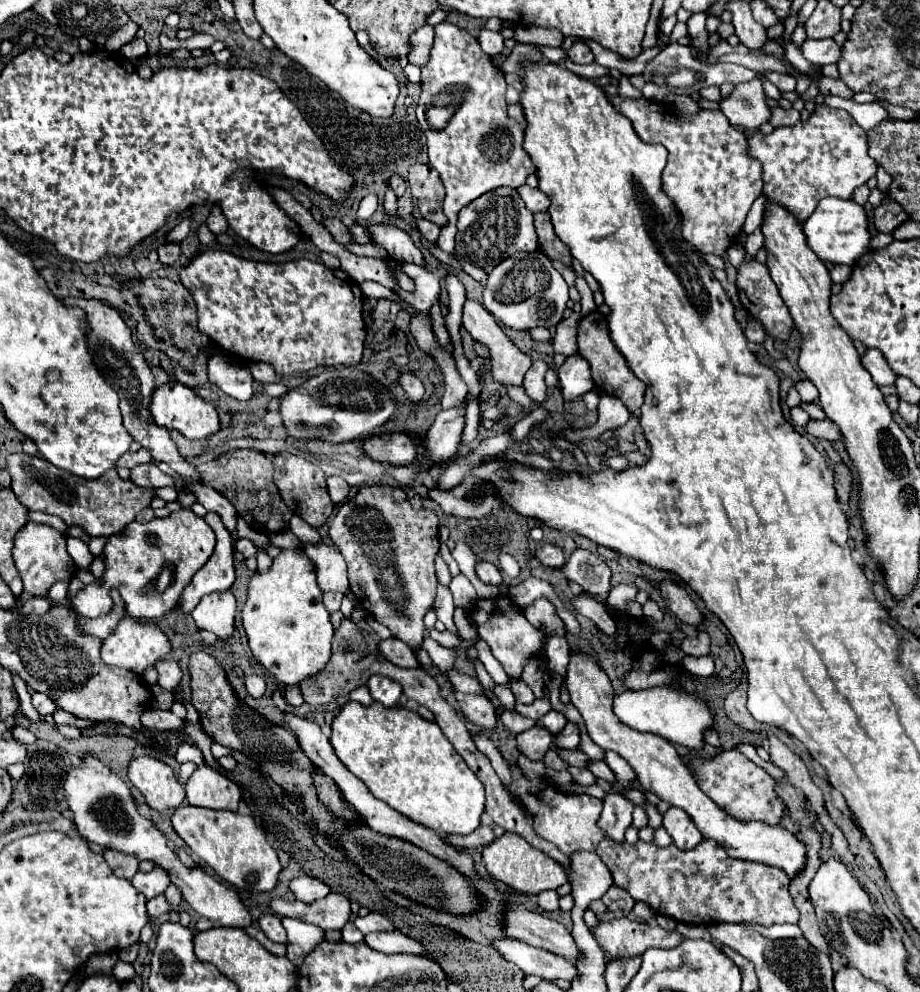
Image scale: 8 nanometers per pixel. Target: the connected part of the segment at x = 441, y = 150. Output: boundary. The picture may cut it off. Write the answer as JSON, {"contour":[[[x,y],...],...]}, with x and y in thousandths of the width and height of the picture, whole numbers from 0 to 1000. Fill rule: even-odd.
{"contour":[[[478,23],[474,25],[474,37],[472,45],[467,51],[467,61],[465,66],[459,68],[459,96],[457,104],[452,108],[452,118],[457,128],[463,134],[463,146],[465,146],[465,160],[467,166],[476,172],[483,189],[485,189],[485,201],[483,201],[483,215],[487,219],[487,227],[480,229],[476,249],[485,255],[493,255],[496,251],[496,221],[498,213],[526,197],[528,193],[535,193],[539,189],[565,189],[572,184],[572,178],[580,174],[580,164],[576,156],[570,152],[570,130],[550,114],[552,104],[550,104],[550,82],[546,72],[541,72],[535,66],[535,57],[528,55],[520,43],[517,37],[513,37],[509,31],[498,29],[496,25],[489,23]],[[465,110],[487,110],[491,112],[489,120],[485,122],[485,128],[474,130],[465,122],[463,112]]]}

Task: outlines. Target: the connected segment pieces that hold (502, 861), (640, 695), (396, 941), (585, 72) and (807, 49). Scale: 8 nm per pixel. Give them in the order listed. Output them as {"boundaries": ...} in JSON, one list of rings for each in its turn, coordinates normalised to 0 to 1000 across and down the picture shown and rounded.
{"boundaries":[[[[548,840],[543,846],[537,846],[533,852],[528,852],[524,856],[524,866],[526,866],[526,872],[528,872],[530,880],[537,886],[550,890],[552,894],[557,894],[563,900],[585,902],[593,896],[607,896],[609,892],[613,892],[617,888],[617,882],[607,868],[600,868],[589,858],[580,856],[578,852],[574,852],[561,840]]],[[[709,693],[700,697],[678,697],[667,703],[667,719],[672,725],[687,735],[693,737],[704,737],[720,741],[722,745],[750,753],[750,755],[761,755],[763,745],[765,745],[765,735],[774,733],[774,719],[772,715],[757,705],[754,701],[733,697],[730,693]]],[[[426,939],[426,941],[404,941],[396,945],[398,953],[402,953],[409,959],[415,961],[448,961],[448,963],[461,963],[461,957],[457,953],[452,953],[450,947],[441,945],[435,939]]],[[[615,59],[615,61],[613,61],[613,66],[615,66],[620,72],[624,72],[626,76],[633,76],[633,78],[638,80],[647,80],[662,76],[662,70],[651,66],[648,63],[635,66],[635,68],[633,68],[633,66],[624,66],[620,59]]],[[[876,39],[870,51],[880,64],[891,66],[891,68],[900,64],[909,64],[913,59],[913,47],[904,39],[889,39],[889,41]]]]}

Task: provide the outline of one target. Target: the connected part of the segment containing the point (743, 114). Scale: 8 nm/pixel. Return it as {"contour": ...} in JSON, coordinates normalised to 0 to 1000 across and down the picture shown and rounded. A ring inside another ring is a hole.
{"contour":[[[824,78],[800,86],[796,96],[783,102],[783,110],[796,126],[807,126],[811,130],[824,130],[837,118],[837,108],[830,102],[828,84]]]}

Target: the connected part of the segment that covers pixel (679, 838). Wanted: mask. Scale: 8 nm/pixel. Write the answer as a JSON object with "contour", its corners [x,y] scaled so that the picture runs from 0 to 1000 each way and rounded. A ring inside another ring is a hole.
{"contour":[[[728,814],[722,820],[720,832],[726,838],[726,842],[733,846],[735,854],[741,856],[741,858],[750,858],[763,848],[763,842],[757,836],[757,832],[752,830],[752,826],[748,824],[748,820],[737,816],[737,814]]]}

